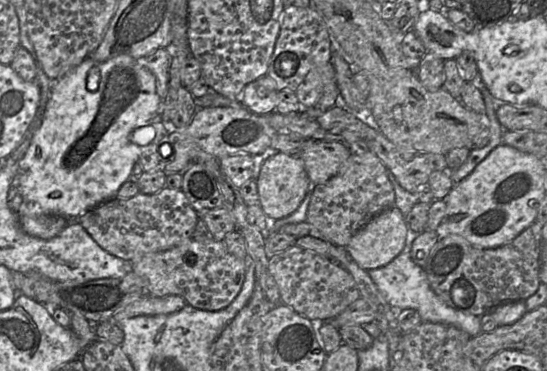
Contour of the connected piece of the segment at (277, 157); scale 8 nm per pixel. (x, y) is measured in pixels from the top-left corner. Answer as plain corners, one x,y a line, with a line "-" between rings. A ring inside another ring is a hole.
272,150
263,154
267,154
267,158
256,180
259,205
267,217
273,220
283,219
298,209
309,191
311,182
300,157

